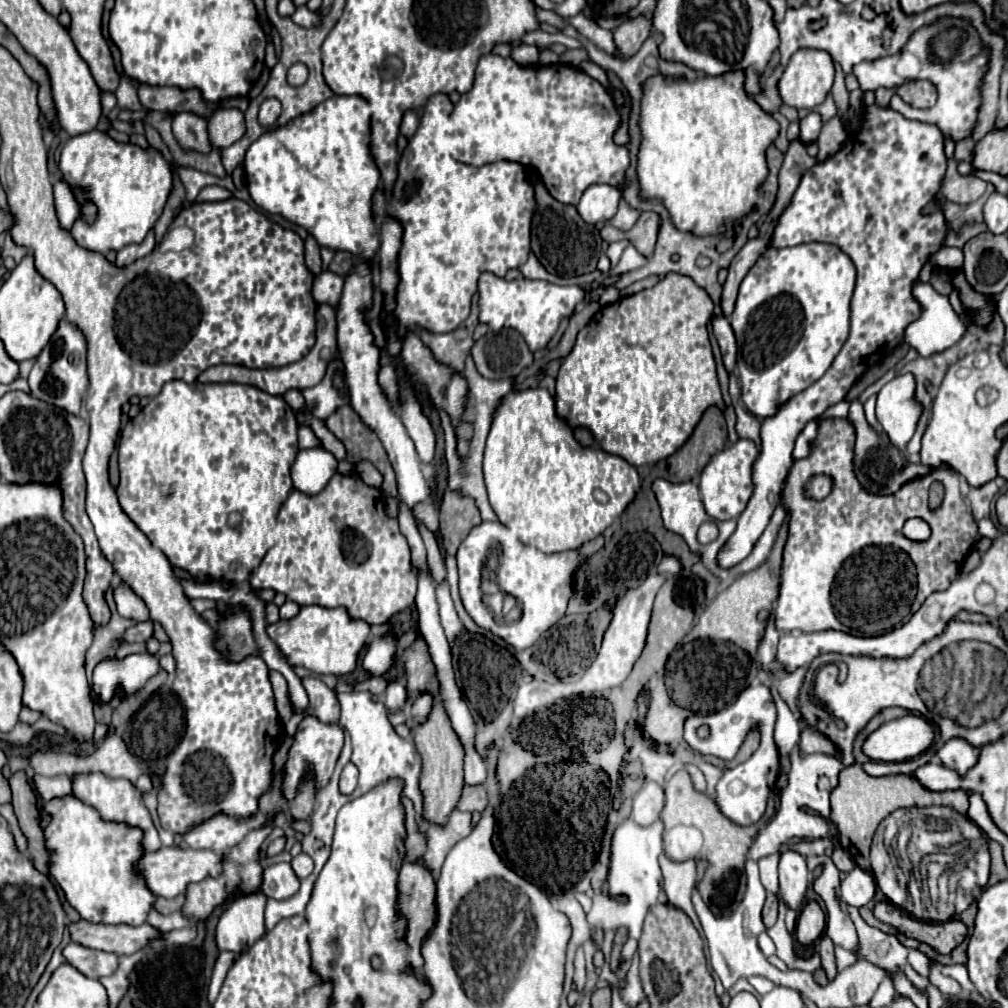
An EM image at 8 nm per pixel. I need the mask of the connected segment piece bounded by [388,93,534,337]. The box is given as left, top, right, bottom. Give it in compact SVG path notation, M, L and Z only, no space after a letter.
M436 93L428 99L420 127L416 135L408 141L400 163L398 163L398 181L392 189L388 203L388 213L396 217L404 227L402 249L398 255L398 291L396 291L396 311L398 335L404 337L406 331L428 329L432 333L454 331L468 315L470 301L476 293L478 277L484 271L490 271L498 277L504 277L508 269L520 267L526 263L530 253L530 221L534 215L534 187L530 185L522 165L514 161L500 161L482 167L462 165L454 161L452 147L456 125L450 121L454 111L452 101L444 93Z

